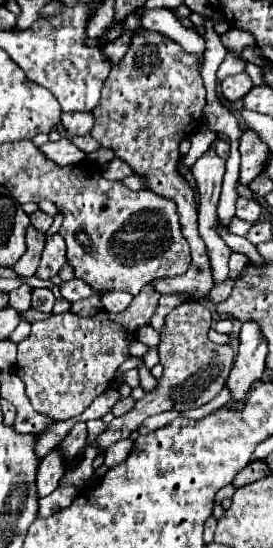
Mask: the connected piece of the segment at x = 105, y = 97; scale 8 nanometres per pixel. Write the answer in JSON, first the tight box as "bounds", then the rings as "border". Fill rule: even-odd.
{"bounds":[91,40,215,302],"border":[[[135,40],[131,42],[125,58],[107,76],[101,90],[101,100],[91,112],[95,118],[91,136],[103,148],[115,150],[117,156],[133,168],[133,174],[143,178],[147,190],[175,200],[181,230],[191,248],[191,266],[183,276],[155,280],[153,286],[161,294],[179,292],[183,296],[195,296],[195,302],[199,302],[211,292],[215,284],[211,280],[211,264],[207,264],[207,248],[203,248],[203,240],[199,240],[197,232],[197,206],[193,188],[183,180],[183,176],[179,176],[177,160],[181,158],[181,140],[189,138],[189,134],[201,126],[205,86],[199,76],[199,64],[195,64],[195,56],[181,52],[169,62],[155,62],[155,54],[151,52],[153,50],[147,54],[145,40],[143,44]]]}

